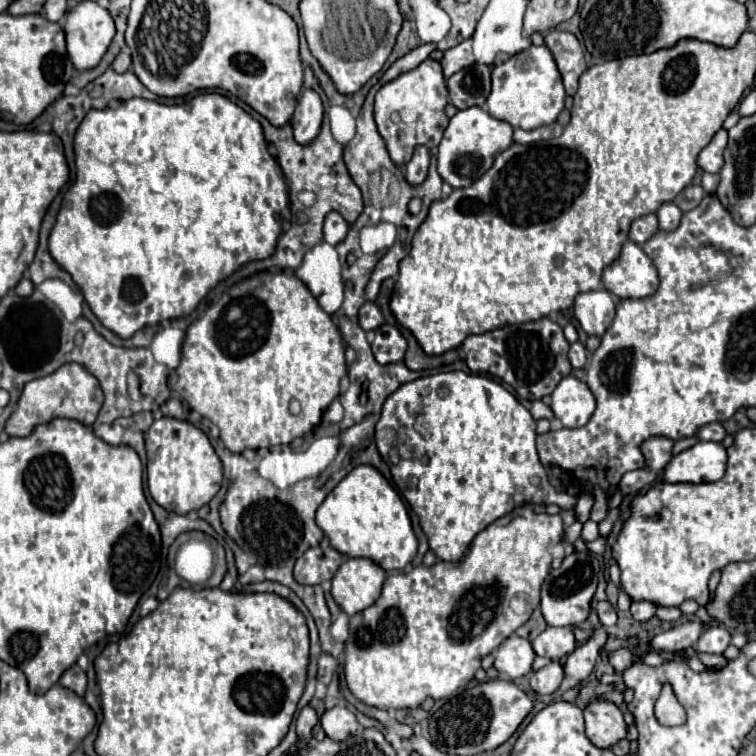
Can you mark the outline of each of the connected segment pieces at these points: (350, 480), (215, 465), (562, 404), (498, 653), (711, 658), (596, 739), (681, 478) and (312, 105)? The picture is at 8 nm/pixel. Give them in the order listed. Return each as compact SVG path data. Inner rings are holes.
M371 464L355 466L323 500L317 510L317 526L325 532L331 546L345 556L363 556L381 564L385 570L403 570L417 552L417 538L403 498Z
M163 416L147 432L147 486L153 500L169 512L189 514L205 506L221 488L223 464L207 434L191 422Z
M573 374L565 376L551 394L551 410L565 428L579 428L595 412L593 392Z
M511 634L503 644L495 650L495 668L499 670L501 678L521 678L525 676L535 660L535 650L527 638Z
M697 654L697 657L700 658L702 663L707 668L712 669L719 669L723 668L723 666L727 665L728 660L721 654L721 655L710 655L710 654Z
M603 696L591 700L583 708L583 716L587 726L587 738L599 748L611 748L627 734L623 712Z
M697 442L695 446L673 456L663 470L665 482L703 482L721 480L727 452L719 442Z
M305 88L301 92L301 96L297 98L297 108L295 108L293 118L291 118L295 140L299 144L309 144L319 134L321 120L323 120L321 98L315 90Z

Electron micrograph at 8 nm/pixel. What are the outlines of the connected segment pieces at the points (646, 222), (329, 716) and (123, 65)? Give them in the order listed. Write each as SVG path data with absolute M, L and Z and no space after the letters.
M655 214L641 216L641 218L637 218L637 220L631 224L629 240L637 242L637 244L643 244L643 242L645 242L647 238L651 238L657 230L659 230L659 226L657 226L657 216L655 216Z
M335 706L331 710L325 710L325 714L321 716L321 726L331 740L347 740L347 736L359 732L359 722L347 706Z
M123 48L117 58L113 60L113 70L115 72L127 72L131 68L131 54L127 52L127 48Z

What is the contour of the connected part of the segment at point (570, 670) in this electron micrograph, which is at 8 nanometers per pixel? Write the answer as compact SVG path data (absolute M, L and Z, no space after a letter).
M597 628L593 632L593 636L587 640L587 644L583 646L577 646L565 660L565 678L557 690L555 696L561 696L565 690L581 684L591 672L593 672L593 666L595 666L595 660L599 656L599 650L605 646L607 642L607 634L605 630Z

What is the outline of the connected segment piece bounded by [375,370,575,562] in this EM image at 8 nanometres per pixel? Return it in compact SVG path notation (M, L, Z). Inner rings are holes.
M461 370L423 376L399 386L385 400L375 428L377 448L389 462L399 492L419 516L431 550L447 562L459 560L483 528L525 502L559 504L561 508L575 504L573 496L561 494L549 484L547 472L537 456L535 438L533 416L509 390L487 376L465 374Z

